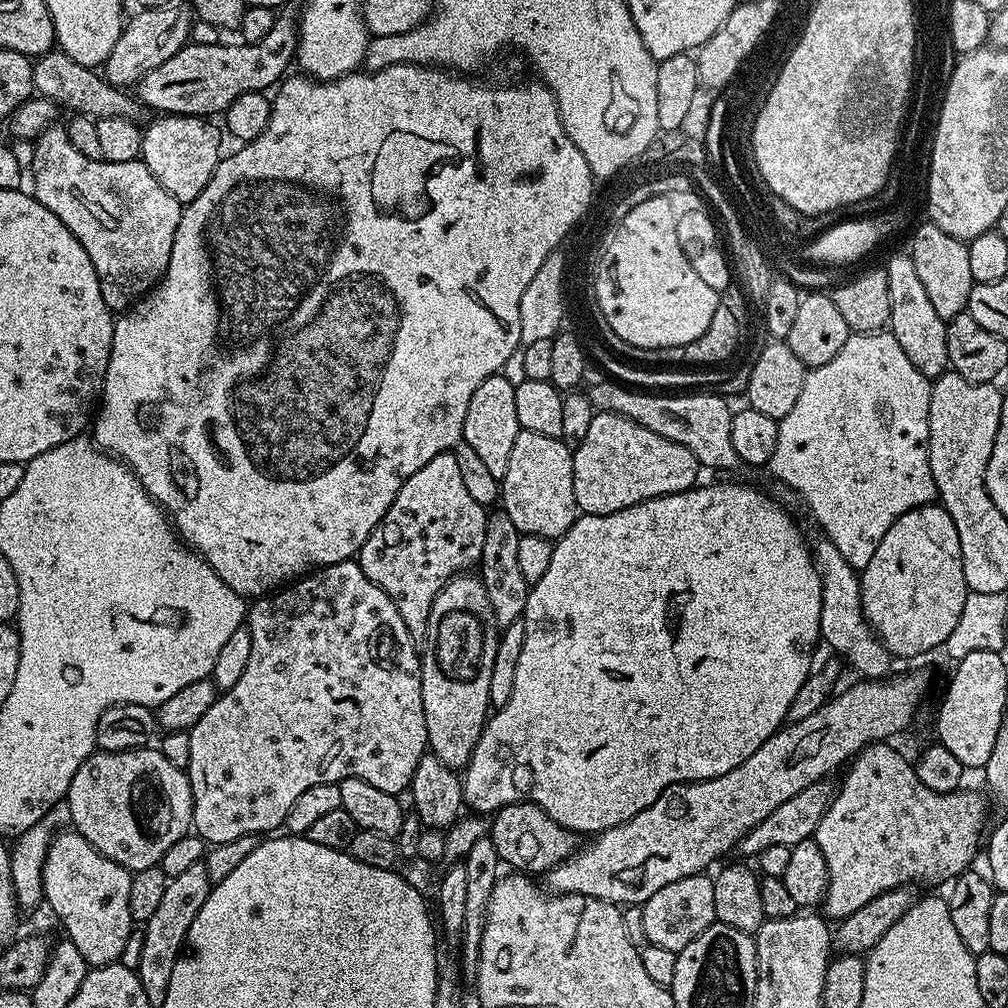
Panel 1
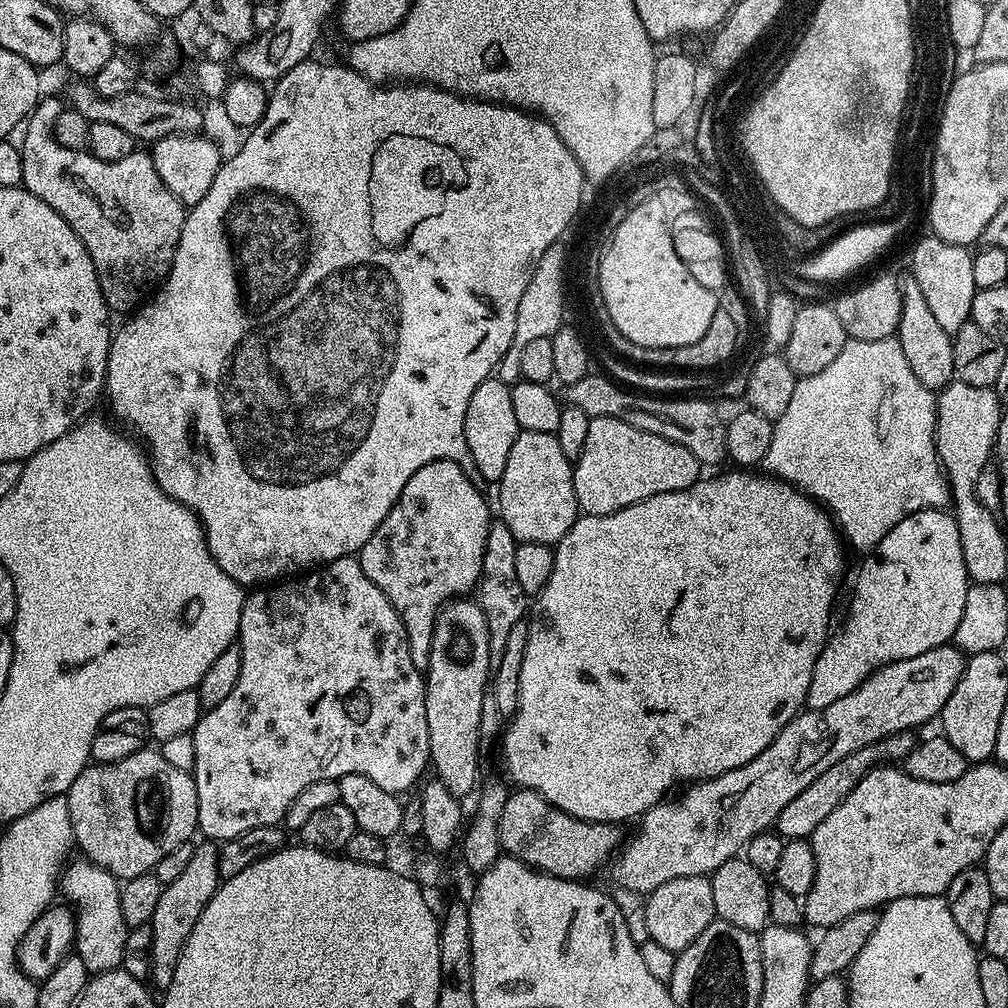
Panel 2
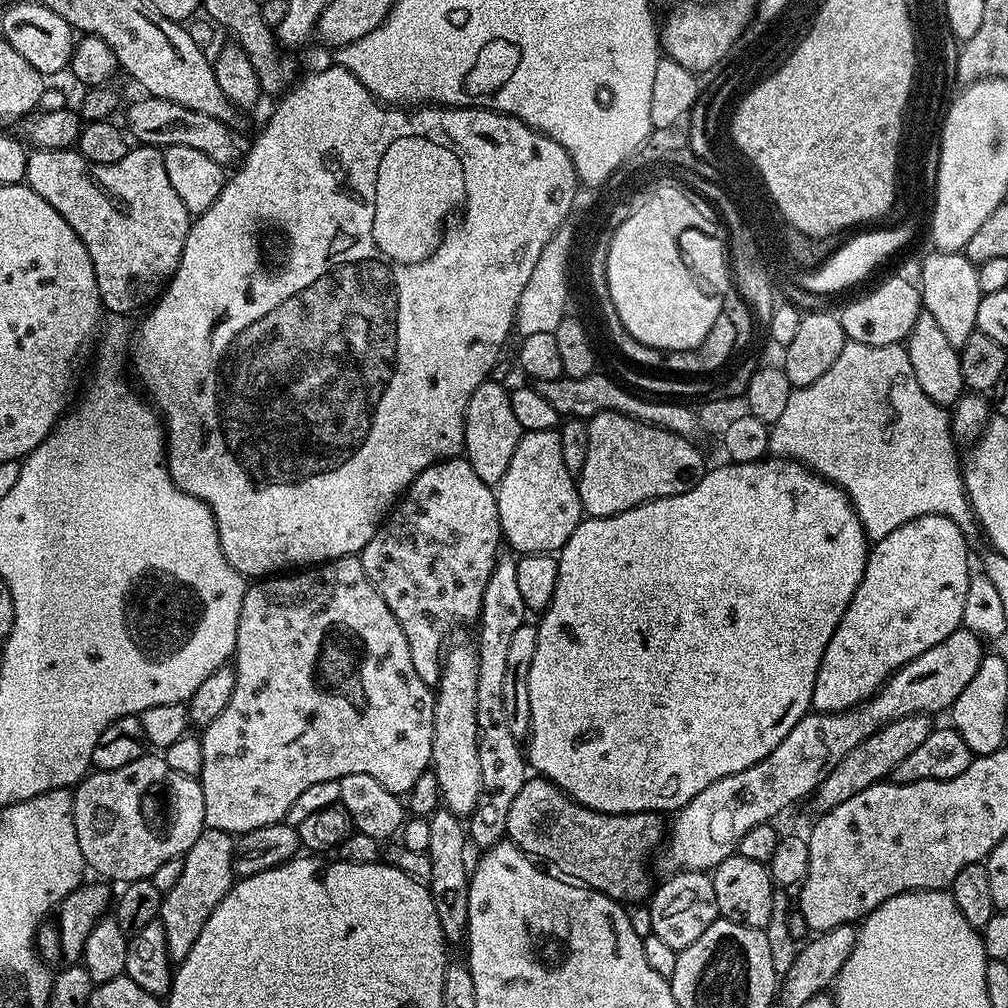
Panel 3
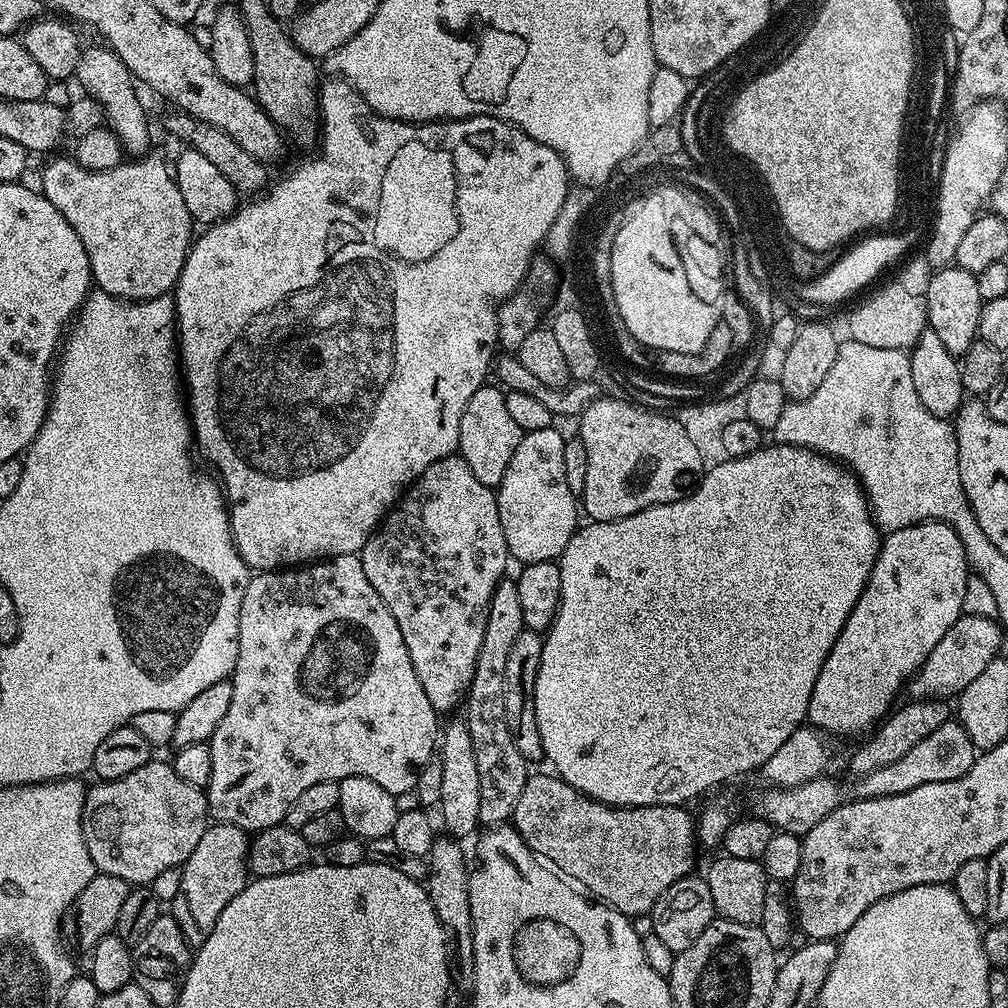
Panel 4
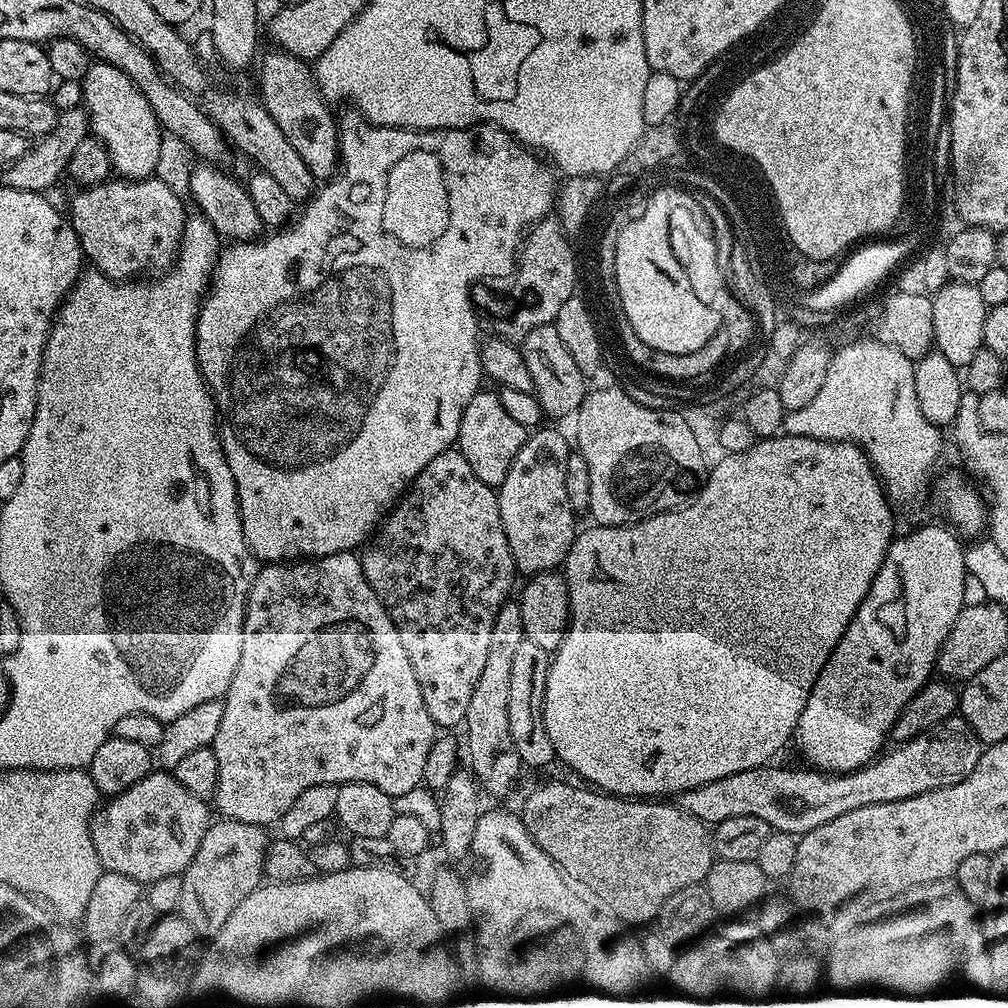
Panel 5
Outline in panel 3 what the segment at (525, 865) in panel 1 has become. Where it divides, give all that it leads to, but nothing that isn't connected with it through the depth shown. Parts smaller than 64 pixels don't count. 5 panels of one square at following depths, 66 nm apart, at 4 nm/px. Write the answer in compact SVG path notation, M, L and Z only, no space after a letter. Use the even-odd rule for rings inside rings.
M536 774L525 780L522 790L518 790L513 804L510 805L510 814L506 814L506 836L528 856L537 861L549 860L557 868L553 869L569 881L579 882L595 892L605 892L611 900L617 902L644 902L649 899L654 888L654 884L648 881L648 859L656 847L661 847L666 836L665 821L663 824L660 820L663 819L655 812L595 812L564 795L564 791L557 784L552 784Z

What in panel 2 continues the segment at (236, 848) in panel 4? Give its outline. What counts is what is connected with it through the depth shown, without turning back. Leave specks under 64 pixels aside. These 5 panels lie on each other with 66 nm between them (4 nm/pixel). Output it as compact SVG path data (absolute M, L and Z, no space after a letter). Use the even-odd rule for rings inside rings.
M200 842L196 844L194 858L190 858L186 870L182 870L182 875L174 878L174 882L164 885L164 893L162 898L158 898L158 906L154 910L154 918L150 925L150 984L153 989L166 990L170 986L172 971L176 969L178 958L186 946L186 938L190 938L202 910L210 902L210 898L214 898L221 883L217 845L212 842Z

